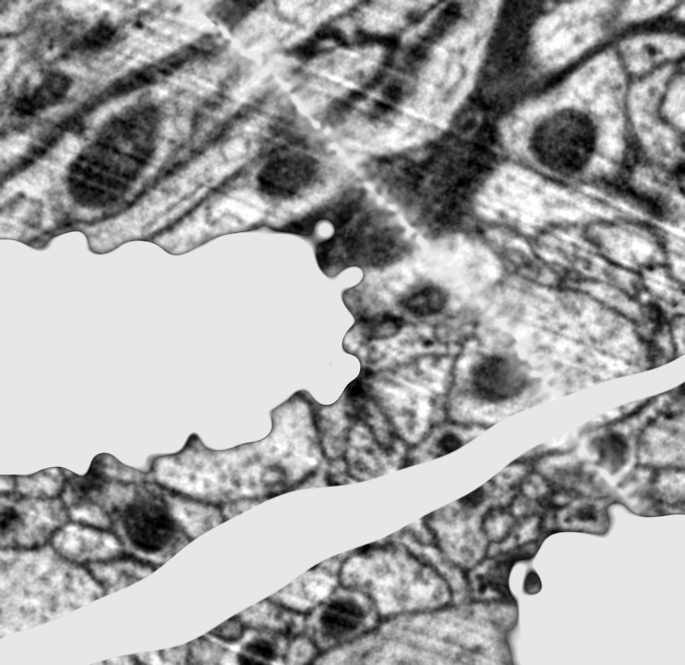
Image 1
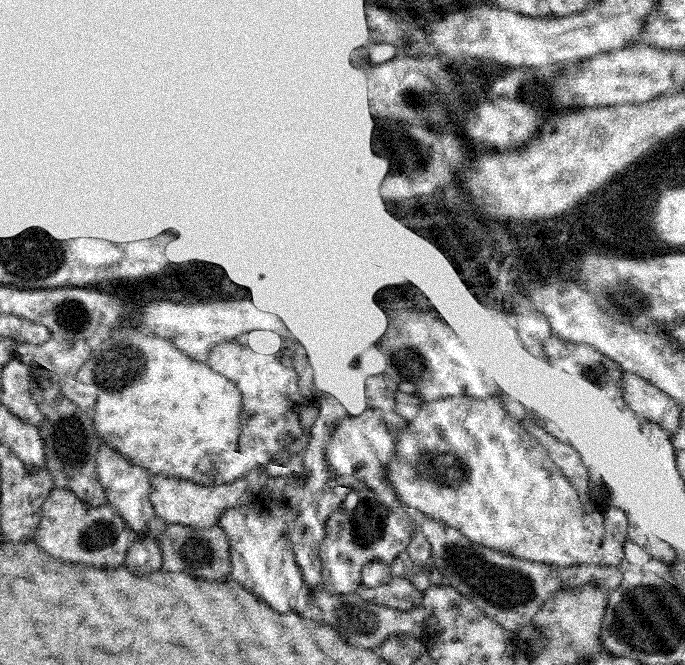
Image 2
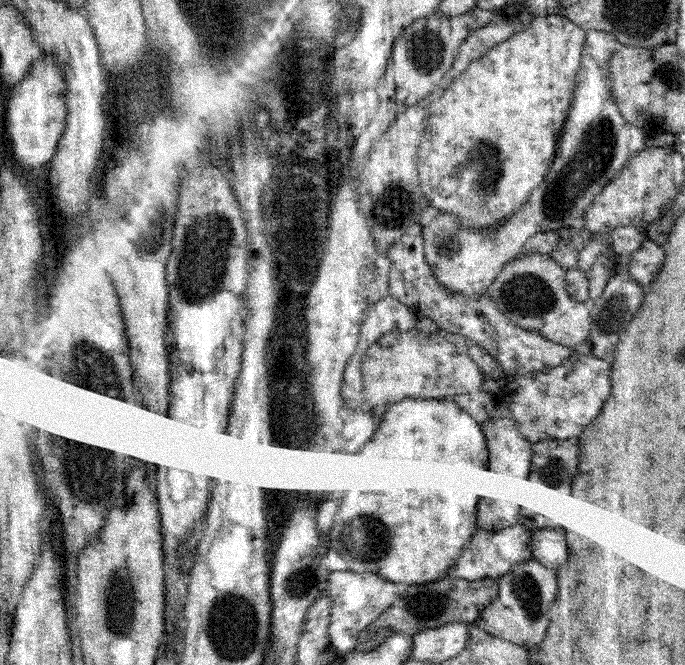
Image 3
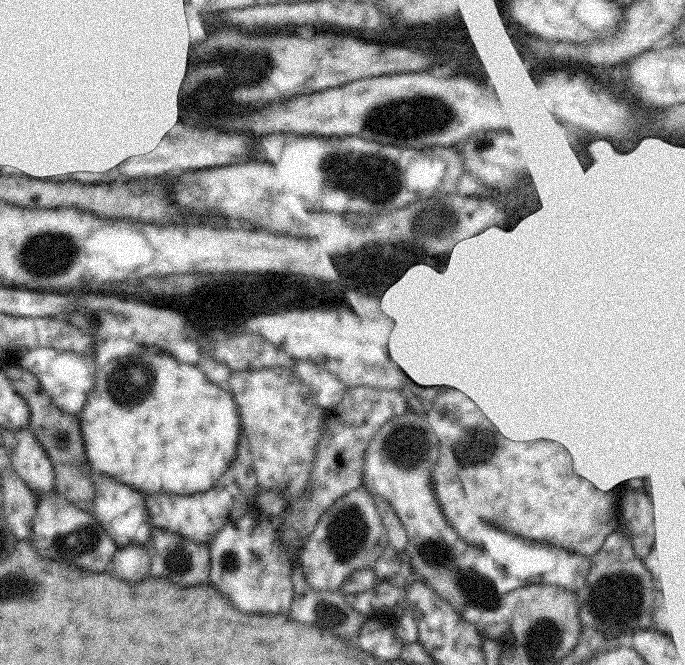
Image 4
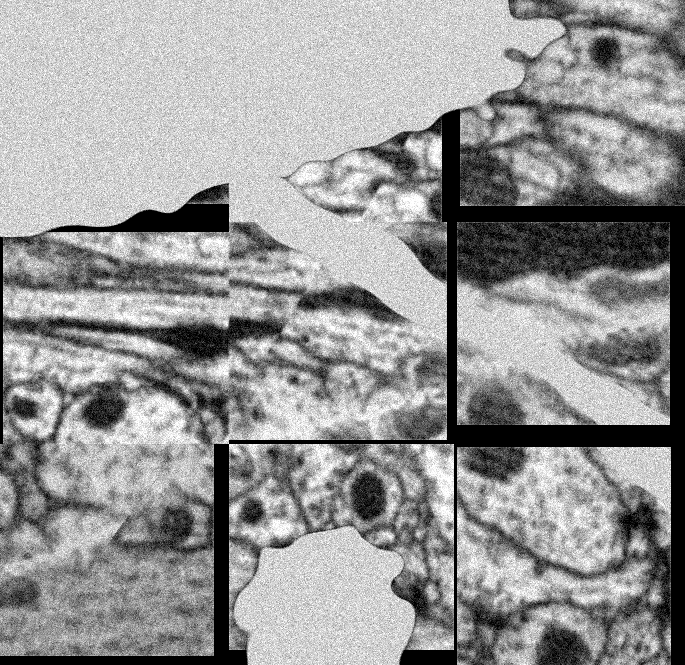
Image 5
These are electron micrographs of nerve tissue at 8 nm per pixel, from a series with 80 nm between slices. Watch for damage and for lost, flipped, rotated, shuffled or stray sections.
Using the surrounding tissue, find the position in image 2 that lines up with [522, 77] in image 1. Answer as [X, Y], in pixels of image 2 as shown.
[620, 229]

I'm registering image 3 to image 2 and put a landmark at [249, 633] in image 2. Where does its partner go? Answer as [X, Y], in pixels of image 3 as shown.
[630, 419]

